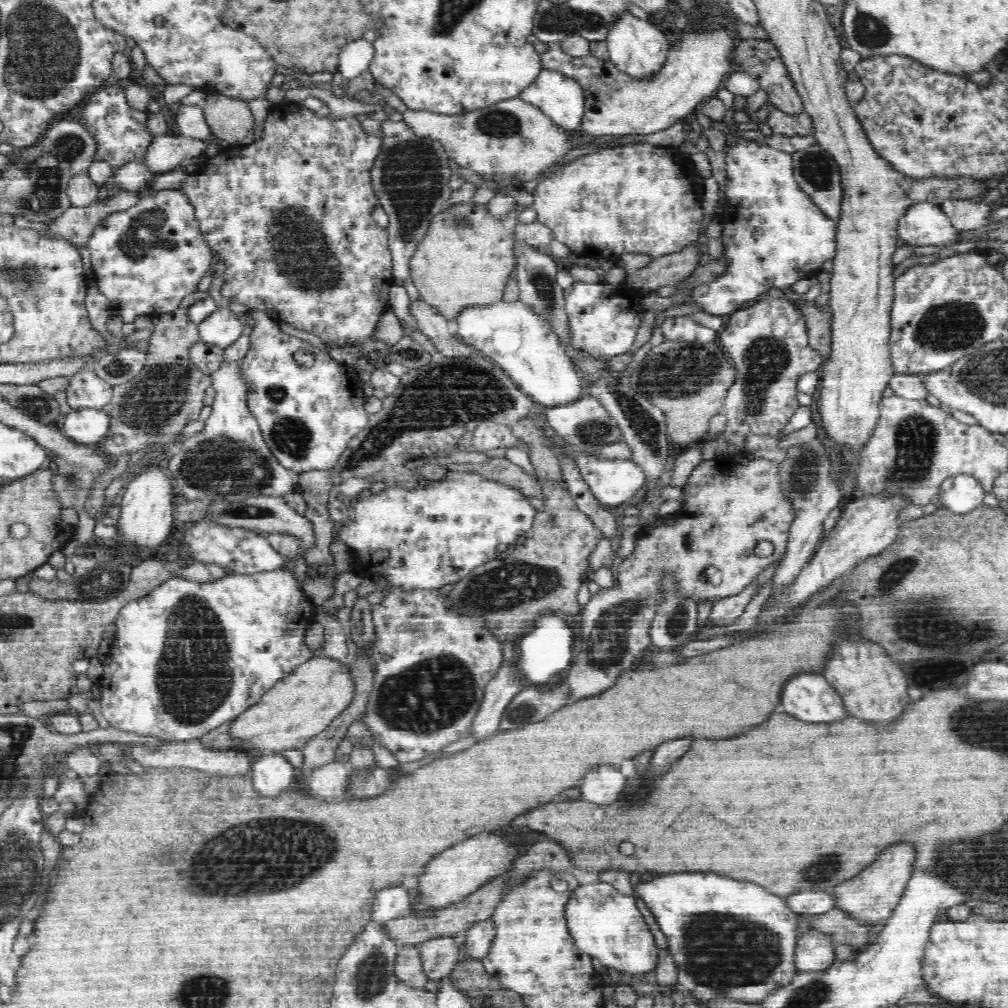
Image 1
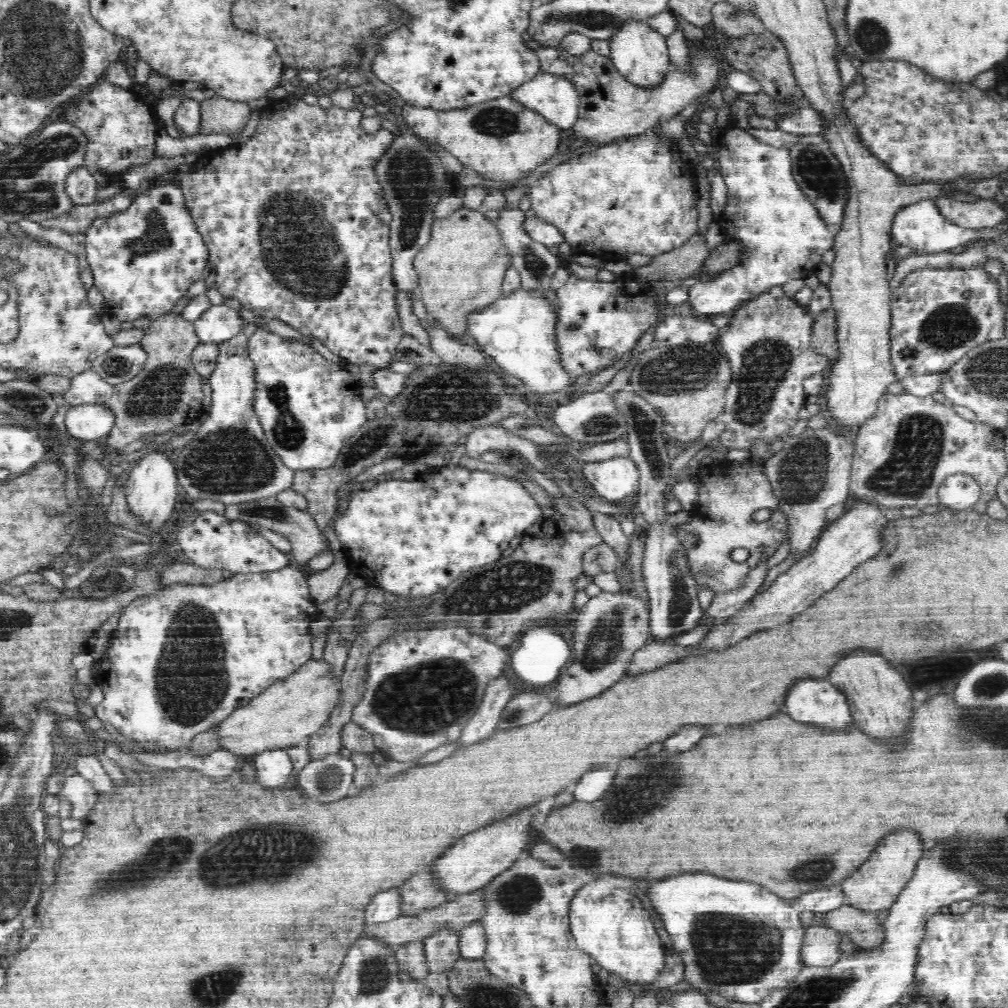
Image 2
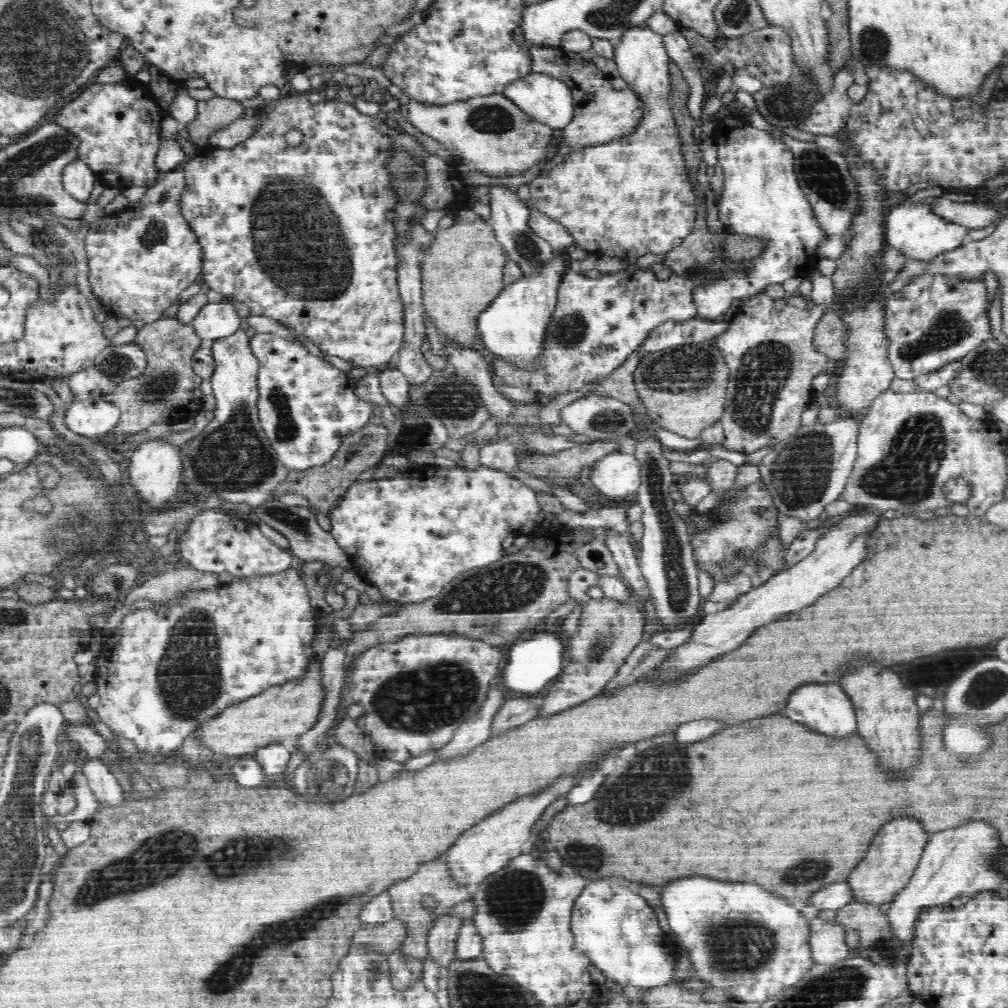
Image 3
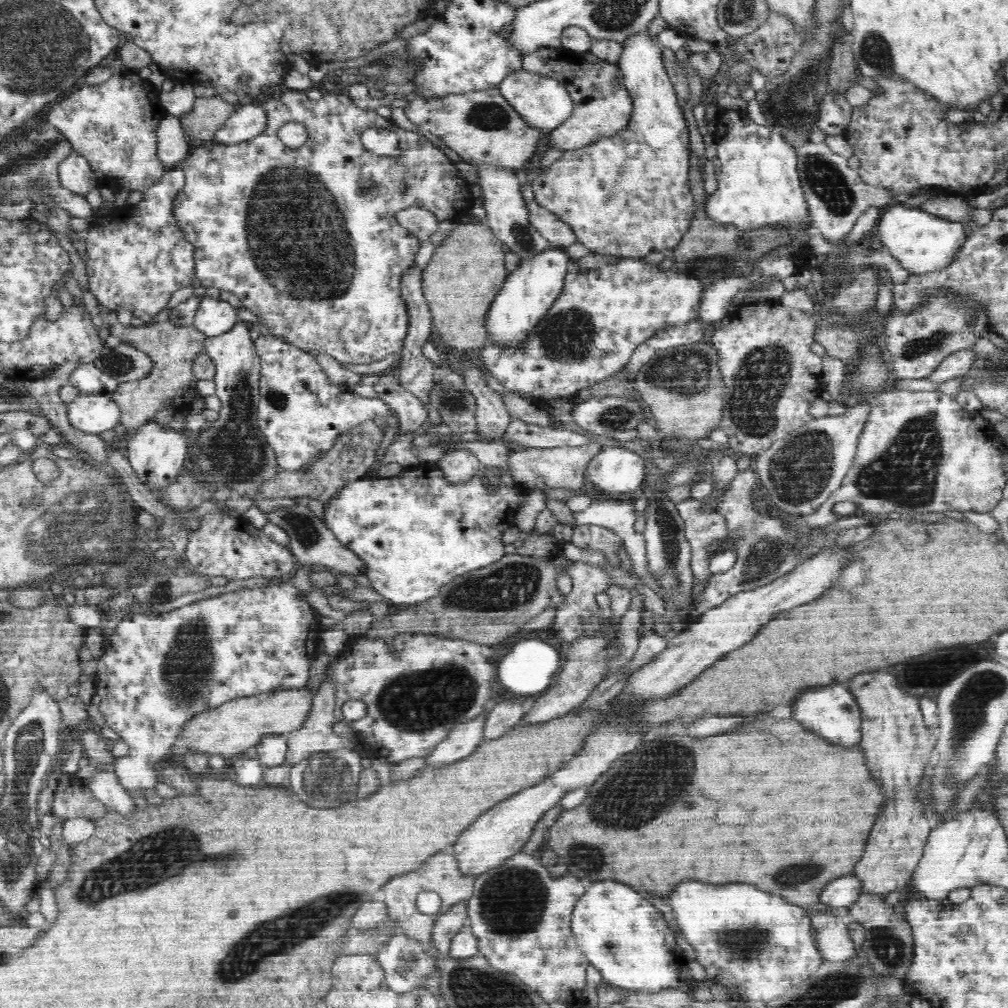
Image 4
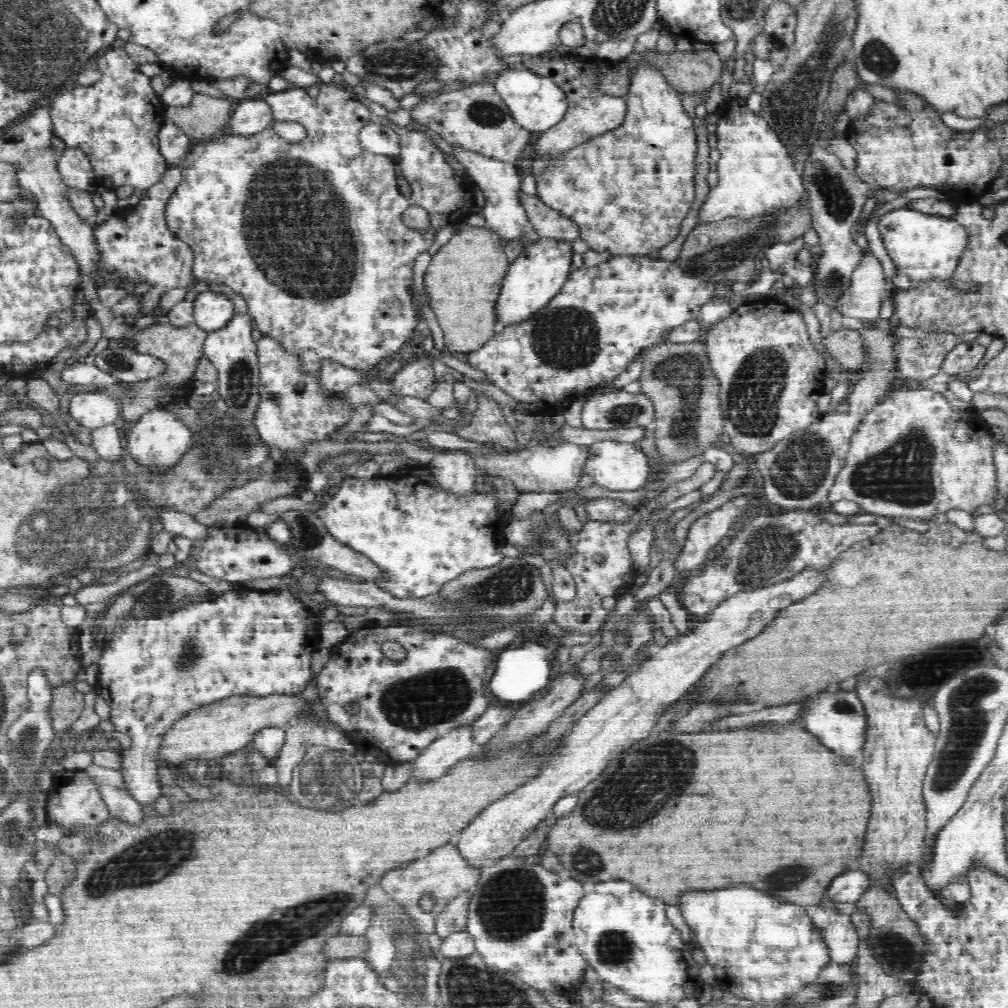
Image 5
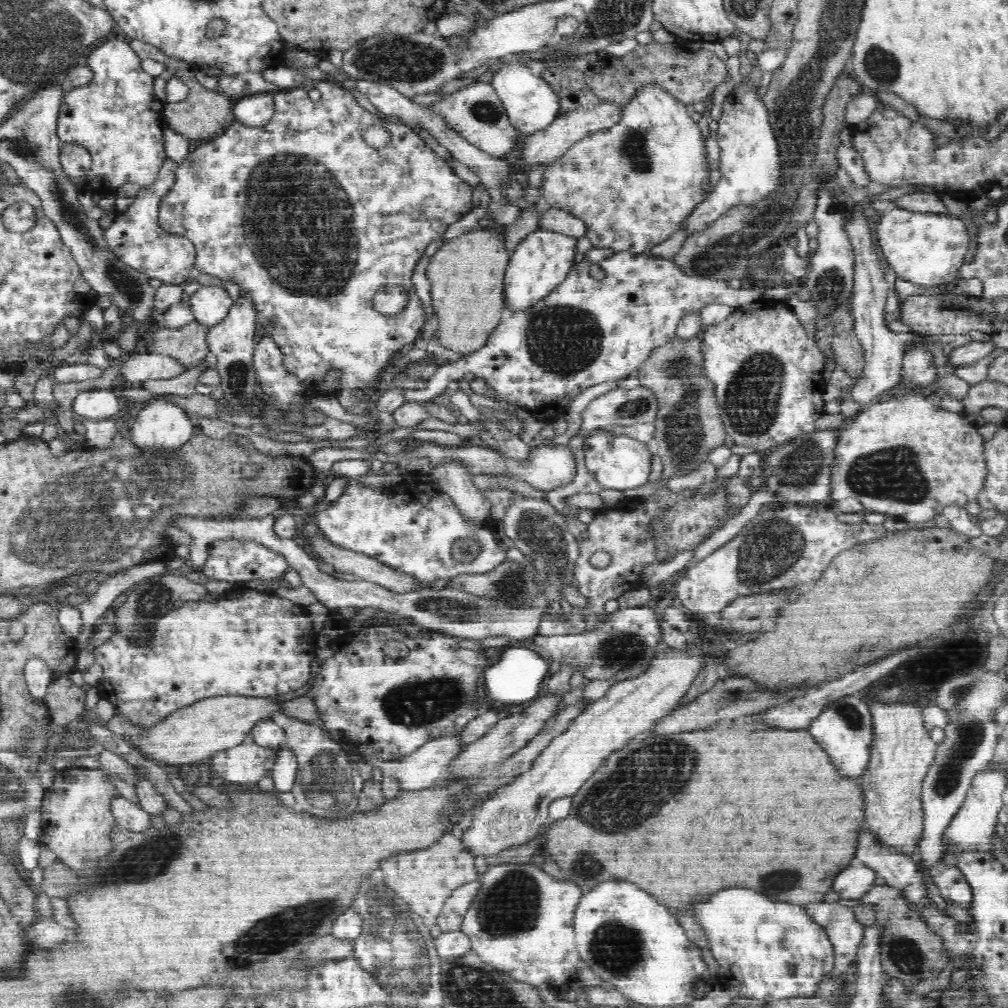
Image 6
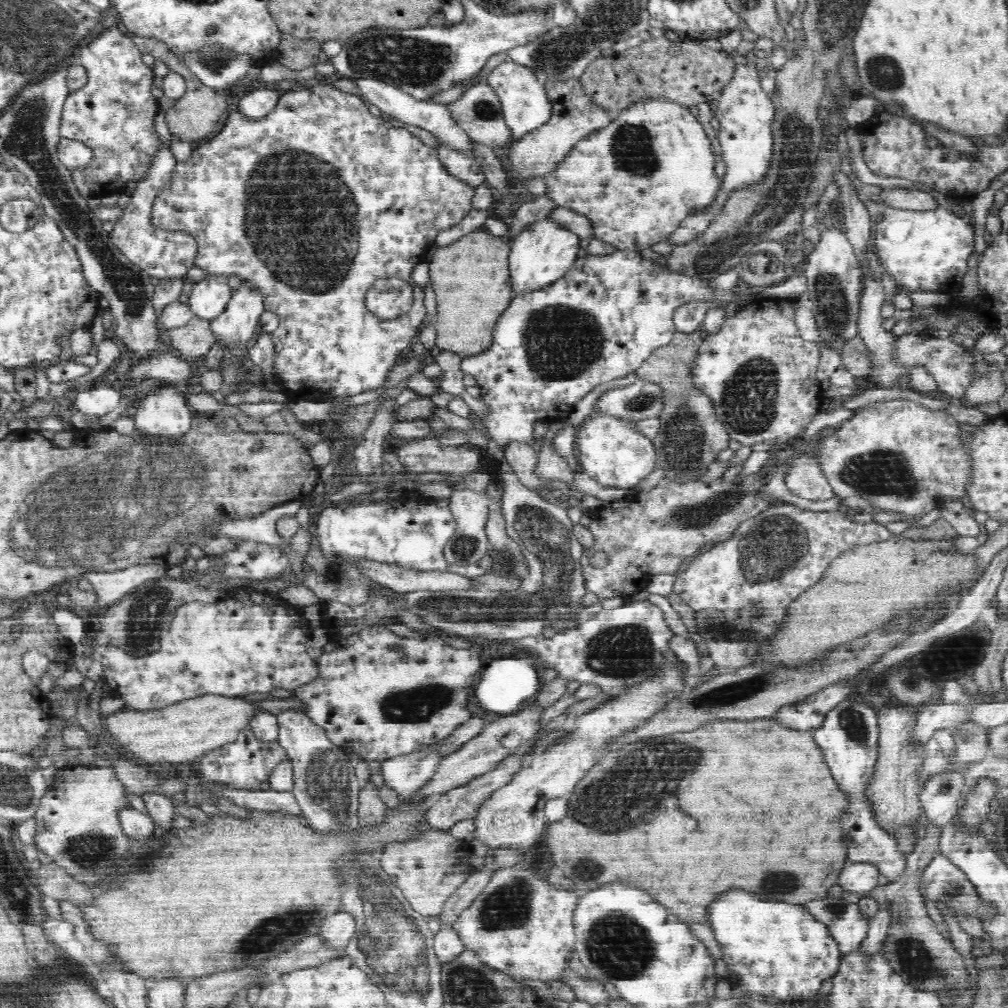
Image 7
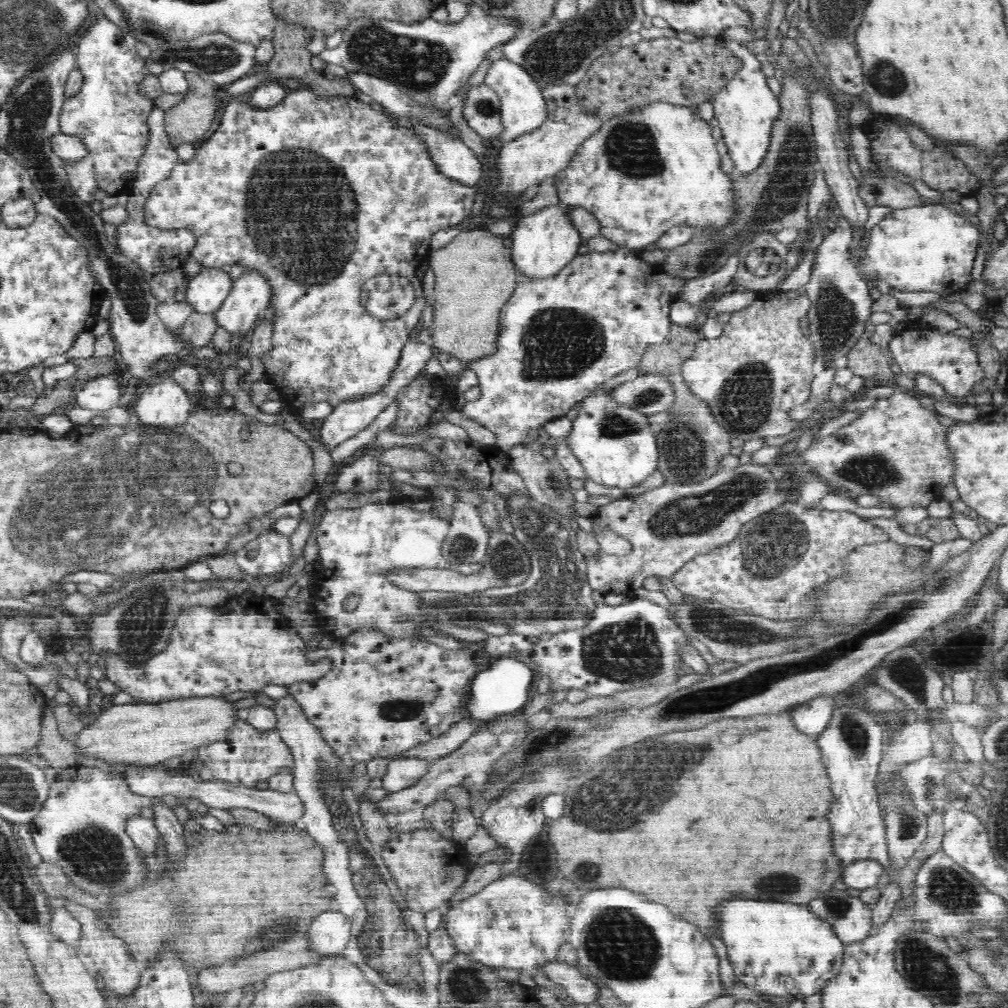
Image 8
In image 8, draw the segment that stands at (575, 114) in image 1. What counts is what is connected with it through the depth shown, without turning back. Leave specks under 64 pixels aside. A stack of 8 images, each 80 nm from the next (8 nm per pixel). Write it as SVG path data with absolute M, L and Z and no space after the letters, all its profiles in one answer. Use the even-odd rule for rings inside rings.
M505 56L502 57L491 64L484 82L496 92L500 99L503 130L499 134L502 142L511 141L532 132L546 122L548 112L541 86L519 64L510 62Z

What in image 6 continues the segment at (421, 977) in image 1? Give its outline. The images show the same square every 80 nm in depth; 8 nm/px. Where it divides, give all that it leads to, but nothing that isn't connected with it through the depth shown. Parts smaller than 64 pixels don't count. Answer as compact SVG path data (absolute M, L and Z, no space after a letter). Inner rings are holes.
M448 832L442 834L442 838L428 848L384 858L380 862L380 869L383 872L384 884L394 891L414 914L421 916L430 930L442 914L444 903L452 891L480 877L474 867L474 858L475 856L464 848L461 839Z

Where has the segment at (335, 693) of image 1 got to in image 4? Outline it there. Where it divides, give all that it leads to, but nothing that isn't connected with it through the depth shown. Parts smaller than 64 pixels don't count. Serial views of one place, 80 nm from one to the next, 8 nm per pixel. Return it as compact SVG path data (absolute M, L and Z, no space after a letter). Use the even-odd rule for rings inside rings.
M306 685L297 690L270 691L265 694L236 698L218 708L198 712L182 726L180 736L190 750L221 754L227 761L244 755L247 748L256 747L267 735L290 734L302 728L312 710L314 693Z

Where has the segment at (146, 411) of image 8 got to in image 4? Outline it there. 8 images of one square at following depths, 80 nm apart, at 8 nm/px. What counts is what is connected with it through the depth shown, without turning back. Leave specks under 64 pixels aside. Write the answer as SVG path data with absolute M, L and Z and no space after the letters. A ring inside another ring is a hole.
M154 419L148 420L136 430L136 436L128 442L128 461L130 462L135 476L147 491L154 493L155 489L166 489L170 486L178 474L182 471L184 456L186 453L186 438L182 430L174 431L160 428Z

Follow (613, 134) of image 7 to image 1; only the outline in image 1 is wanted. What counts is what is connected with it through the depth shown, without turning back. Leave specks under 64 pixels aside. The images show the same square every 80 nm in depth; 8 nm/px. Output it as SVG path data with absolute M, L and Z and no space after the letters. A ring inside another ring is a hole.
M624 15L613 24L606 38L609 59L631 78L654 78L665 64L672 46L671 37L662 32L652 20L639 20L636 16ZM634 143L632 148L636 150L626 150L624 146L608 147L602 149L597 153L587 154L578 158L578 160L573 160L567 164L563 164L557 171L554 171L551 176L542 179L536 185L533 192L533 203L532 207L535 208L537 212L537 221L546 225L553 232L554 239L561 244L566 244L570 249L570 252L576 253L579 257L592 258L592 260L608 261L610 263L615 263L618 258L624 254L646 254L650 256L653 260L666 254L676 253L687 248L688 244L692 242L697 242L700 226L702 226L703 210L702 210L702 183L689 160L684 157L676 156L676 164L674 164L674 156L672 156L672 149L667 148L666 150L648 150L652 148L652 144L638 144Z

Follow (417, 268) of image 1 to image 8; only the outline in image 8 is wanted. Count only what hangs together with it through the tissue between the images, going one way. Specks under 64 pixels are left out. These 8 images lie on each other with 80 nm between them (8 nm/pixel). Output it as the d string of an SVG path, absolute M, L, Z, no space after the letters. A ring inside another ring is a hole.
M475 226L475 230L456 235L444 248L431 251L426 260L435 276L431 324L435 352L456 356L463 369L473 360L493 355L497 351L500 313L518 279L511 248L504 245L502 236Z

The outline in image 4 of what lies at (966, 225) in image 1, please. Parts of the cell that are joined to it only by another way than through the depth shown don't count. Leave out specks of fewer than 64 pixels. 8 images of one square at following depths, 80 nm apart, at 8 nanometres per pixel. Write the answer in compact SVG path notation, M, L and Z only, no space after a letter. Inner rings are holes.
M943 194L939 198L928 200L920 208L932 216L959 223L974 220L975 224L988 224L993 217L992 210L970 207L966 199L951 194Z

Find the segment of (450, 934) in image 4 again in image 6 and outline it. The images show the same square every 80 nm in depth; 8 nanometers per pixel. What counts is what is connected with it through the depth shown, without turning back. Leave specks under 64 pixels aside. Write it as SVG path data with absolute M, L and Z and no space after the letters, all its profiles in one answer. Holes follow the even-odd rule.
M480 877L452 891L444 903L442 914L436 920L442 933L461 930L463 916L479 892L482 892Z

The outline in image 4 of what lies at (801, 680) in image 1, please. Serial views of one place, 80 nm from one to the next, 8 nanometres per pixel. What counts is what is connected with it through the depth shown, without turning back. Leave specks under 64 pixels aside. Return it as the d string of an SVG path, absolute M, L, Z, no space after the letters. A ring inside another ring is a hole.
M843 683L814 688L813 691L802 692L792 704L792 718L798 720L806 730L812 730L814 734L826 738L832 744L838 746L854 746L860 742L861 708L848 686Z

